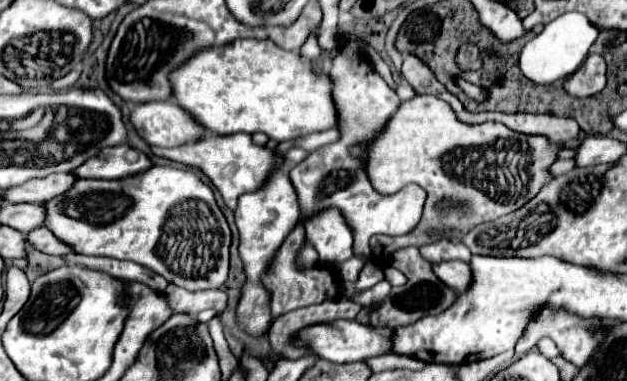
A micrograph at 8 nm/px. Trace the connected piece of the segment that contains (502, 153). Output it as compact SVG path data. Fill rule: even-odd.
M418 95L404 101L400 111L396 111L388 127L368 147L368 151L362 153L354 149L352 153L366 157L366 171L376 191L398 193L406 185L414 183L420 185L428 197L422 219L414 231L400 237L374 235L370 239L372 259L376 263L388 263L390 255L402 247L422 247L440 239L450 239L446 235L446 223L450 221L464 223L464 227L456 229L466 233L480 223L494 221L520 209L554 179L550 175L550 167L558 161L558 153L562 149L564 143L550 143L544 135L524 135L504 127L504 123L462 123L452 107L434 95ZM438 199L466 203L466 211L448 211L448 215L438 215L434 209Z

